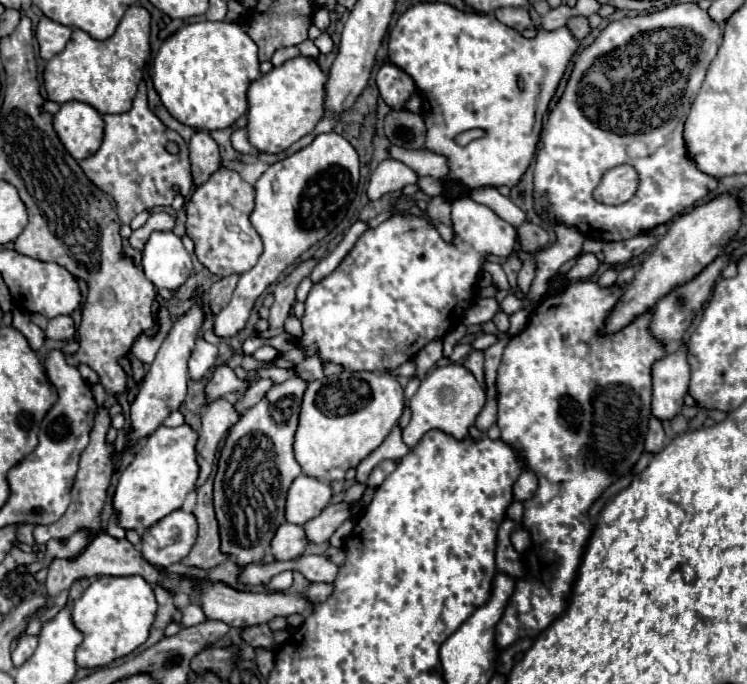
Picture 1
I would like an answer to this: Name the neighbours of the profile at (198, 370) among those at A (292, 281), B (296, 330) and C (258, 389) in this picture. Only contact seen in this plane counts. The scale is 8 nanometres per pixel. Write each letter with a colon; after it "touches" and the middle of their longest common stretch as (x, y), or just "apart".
A: apart
B: apart
C: apart

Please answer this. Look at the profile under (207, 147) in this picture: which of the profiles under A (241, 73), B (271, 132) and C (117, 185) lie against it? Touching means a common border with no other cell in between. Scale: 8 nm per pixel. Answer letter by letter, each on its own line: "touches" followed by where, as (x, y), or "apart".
A: touches (203, 130)
B: apart
C: touches (190, 164)

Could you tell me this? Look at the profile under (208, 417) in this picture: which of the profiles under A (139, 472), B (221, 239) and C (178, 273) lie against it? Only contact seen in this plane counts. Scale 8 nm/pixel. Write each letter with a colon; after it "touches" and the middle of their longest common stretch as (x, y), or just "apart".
A: touches (196, 459)
B: apart
C: apart

